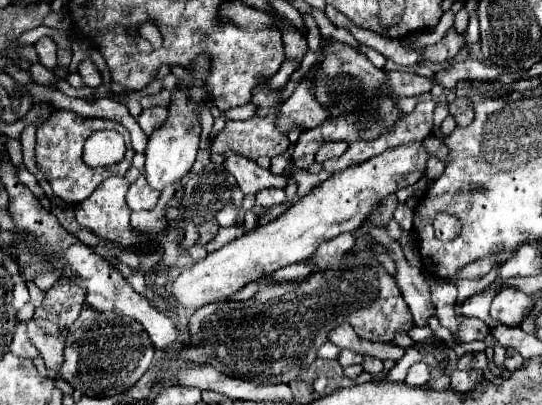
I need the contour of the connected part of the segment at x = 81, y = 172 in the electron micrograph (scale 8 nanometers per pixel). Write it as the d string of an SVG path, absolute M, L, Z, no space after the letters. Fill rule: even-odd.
M56 109L36 129L36 165L46 175L54 195L60 197L62 201L70 203L70 205L78 205L84 199L88 199L92 195L92 191L106 177L126 175L126 171L132 167L132 155L134 155L134 149L128 143L128 131L120 123L110 119L98 117L83 118L80 115L76 115L76 113L70 113L70 111L64 111L64 109ZM102 129L114 129L114 131L118 131L118 133L122 133L126 137L126 155L124 155L124 159L120 163L116 163L112 167L92 169L92 167L88 167L82 161L82 147L84 147L84 141L90 137L90 133L102 131Z

